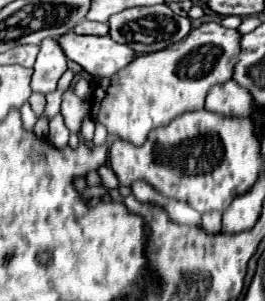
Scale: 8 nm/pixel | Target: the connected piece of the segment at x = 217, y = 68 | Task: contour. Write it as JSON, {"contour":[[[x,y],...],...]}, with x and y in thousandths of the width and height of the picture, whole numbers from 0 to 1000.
{"contour":[[[781,73],[728,93],[698,133],[623,166],[532,179],[419,259],[381,259],[351,299],[343,385],[381,405],[411,445],[532,485],[555,445],[592,419],[630,419],[698,372],[758,365],[781,306],[811,279],[879,259],[879,213],[909,179],[909,106],[857,100],[826,73]]]}

